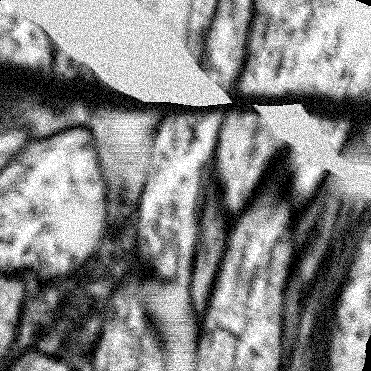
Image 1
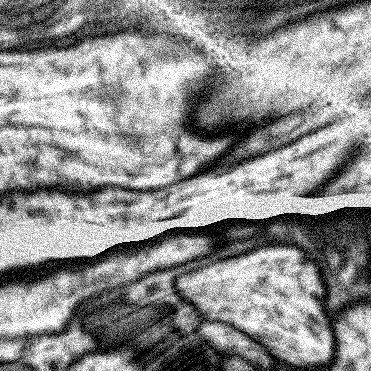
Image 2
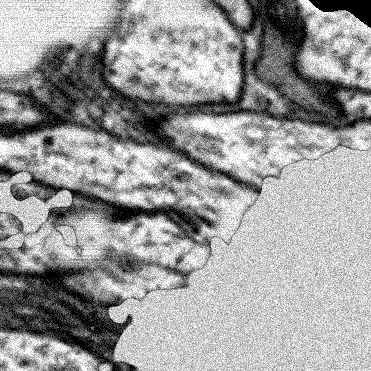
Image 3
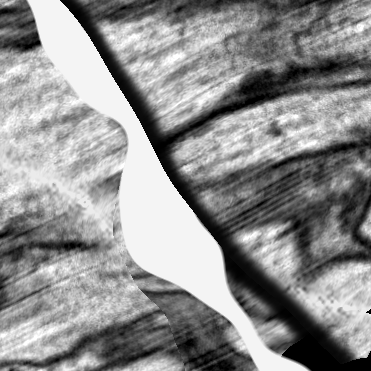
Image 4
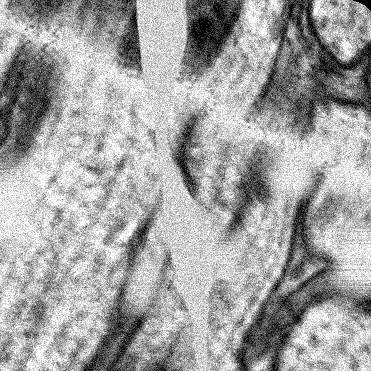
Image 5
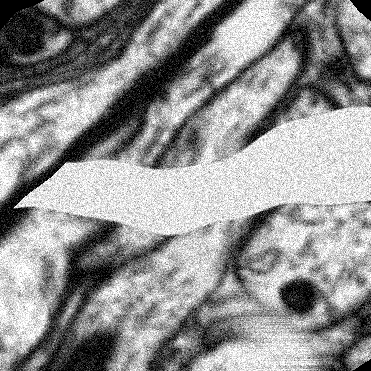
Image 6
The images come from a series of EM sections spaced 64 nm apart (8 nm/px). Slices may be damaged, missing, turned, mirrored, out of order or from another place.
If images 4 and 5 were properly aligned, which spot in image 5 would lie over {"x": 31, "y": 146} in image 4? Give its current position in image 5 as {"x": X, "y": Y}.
{"x": 37, "y": 283}

